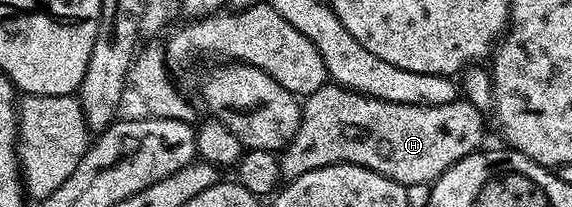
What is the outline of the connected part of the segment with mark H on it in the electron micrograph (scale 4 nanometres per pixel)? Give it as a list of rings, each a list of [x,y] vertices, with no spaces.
[[[327,83],[305,98],[301,106],[300,127],[290,144],[280,153],[282,175],[286,179],[329,165],[359,165],[407,187],[426,187],[460,159],[479,152],[484,145],[482,140],[486,137],[487,118],[465,99],[443,105],[405,105],[366,97],[342,85]]]

